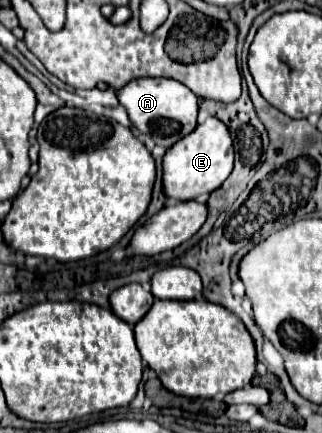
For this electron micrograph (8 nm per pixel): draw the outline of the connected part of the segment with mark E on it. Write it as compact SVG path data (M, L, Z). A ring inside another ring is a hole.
M207 117L193 133L177 141L163 157L163 193L177 201L193 201L223 185L233 169L233 139L229 129L215 117Z

